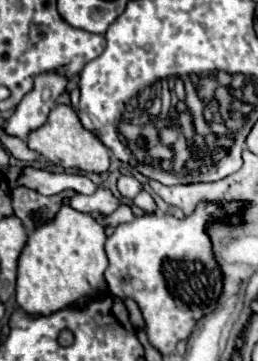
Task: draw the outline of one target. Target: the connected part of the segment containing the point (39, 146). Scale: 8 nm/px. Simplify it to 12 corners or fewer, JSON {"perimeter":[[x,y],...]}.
{"perimeter":[[70,105],[28,133],[28,147],[64,169],[108,169],[108,149]]}

